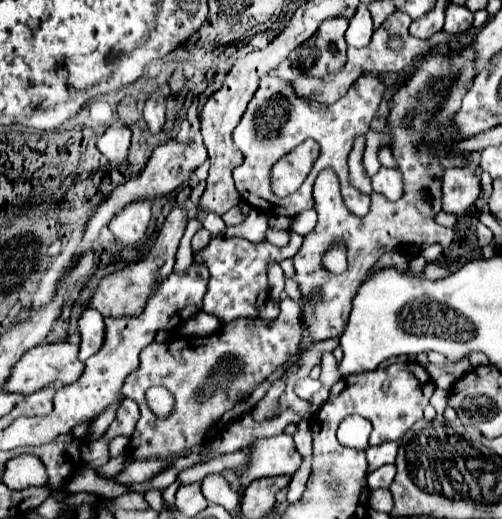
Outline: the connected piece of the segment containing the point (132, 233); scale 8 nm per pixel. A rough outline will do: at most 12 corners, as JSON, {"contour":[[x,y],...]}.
{"contour":[[150,200],[128,204],[110,232],[122,246],[136,246],[150,222]]}

